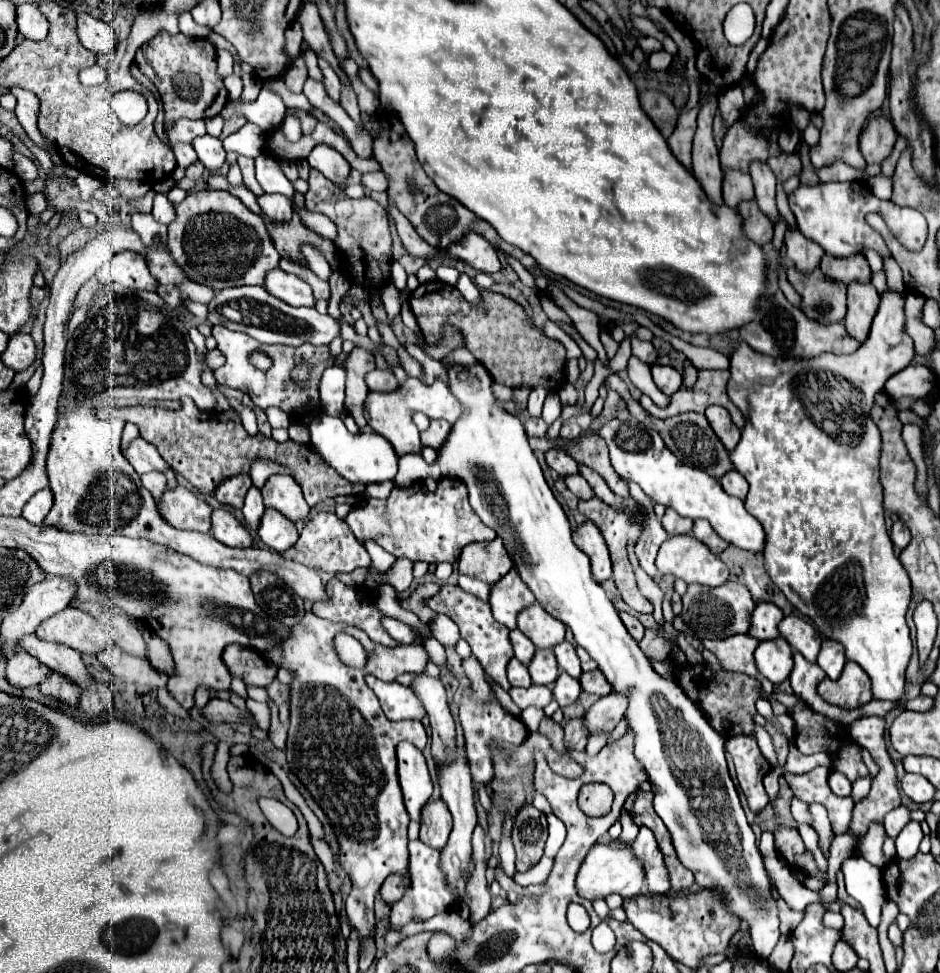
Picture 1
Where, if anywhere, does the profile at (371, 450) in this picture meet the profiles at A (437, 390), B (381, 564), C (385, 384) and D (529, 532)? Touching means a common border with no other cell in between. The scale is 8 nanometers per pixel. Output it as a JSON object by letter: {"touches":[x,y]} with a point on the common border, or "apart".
{"A":{"touches":[388,441]},"B":"apart","C":"apart","D":{"touches":[397,468]}}

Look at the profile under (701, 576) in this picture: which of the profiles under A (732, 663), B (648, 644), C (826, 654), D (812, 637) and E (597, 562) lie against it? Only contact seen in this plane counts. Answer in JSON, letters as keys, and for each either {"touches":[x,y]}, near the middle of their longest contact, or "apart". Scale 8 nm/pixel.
{"A":"apart","B":"apart","C":"apart","D":"apart","E":"apart"}

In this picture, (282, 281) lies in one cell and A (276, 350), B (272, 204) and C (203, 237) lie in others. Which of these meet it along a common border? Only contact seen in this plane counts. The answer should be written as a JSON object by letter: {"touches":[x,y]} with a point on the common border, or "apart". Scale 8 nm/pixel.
{"A":"apart","B":"apart","C":{"touches":[267,273]}}

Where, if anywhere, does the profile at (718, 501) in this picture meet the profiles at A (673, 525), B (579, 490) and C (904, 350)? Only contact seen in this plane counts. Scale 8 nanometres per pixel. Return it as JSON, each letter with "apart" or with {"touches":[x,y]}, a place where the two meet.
{"A":{"touches":[679,513]},"B":"apart","C":{"touches":[759,522]}}

